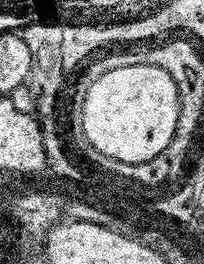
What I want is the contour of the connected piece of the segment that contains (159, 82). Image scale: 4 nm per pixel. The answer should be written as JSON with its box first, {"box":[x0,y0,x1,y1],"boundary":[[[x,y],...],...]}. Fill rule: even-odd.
{"box":[81,66,178,163],"boundary":[[[119,66],[88,84],[81,114],[82,127],[91,146],[120,163],[146,163],[155,155],[167,152],[174,138],[178,90],[174,78],[158,66]]]}

